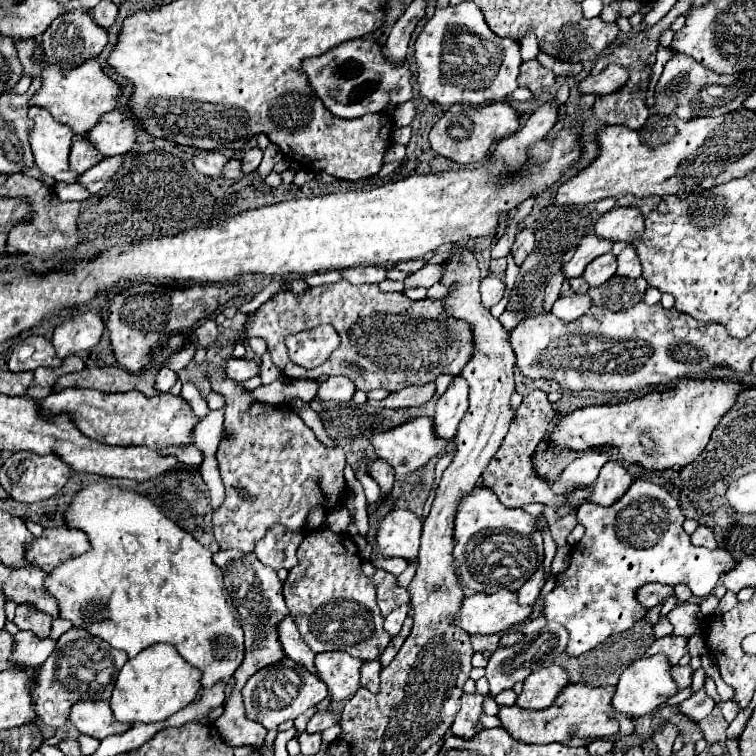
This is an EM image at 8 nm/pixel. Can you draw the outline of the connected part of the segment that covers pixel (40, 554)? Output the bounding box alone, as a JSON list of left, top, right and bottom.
[26,527,90,573]

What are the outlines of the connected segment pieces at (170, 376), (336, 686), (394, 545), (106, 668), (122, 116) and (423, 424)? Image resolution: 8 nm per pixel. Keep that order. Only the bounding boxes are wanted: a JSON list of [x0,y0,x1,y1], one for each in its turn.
[[154,367,178,393],[314,651,362,703],[376,509,422,557],[32,627,128,729],[82,111,134,155],[372,417,454,499]]

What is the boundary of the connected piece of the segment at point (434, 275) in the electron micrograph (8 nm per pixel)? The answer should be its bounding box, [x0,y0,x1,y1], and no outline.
[404,265,442,289]

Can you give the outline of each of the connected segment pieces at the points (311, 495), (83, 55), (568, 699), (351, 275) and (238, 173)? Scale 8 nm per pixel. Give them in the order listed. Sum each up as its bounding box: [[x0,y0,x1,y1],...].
[[206,367,348,553],[42,9,108,69],[498,685,634,747],[342,265,386,283],[224,159,244,179]]

